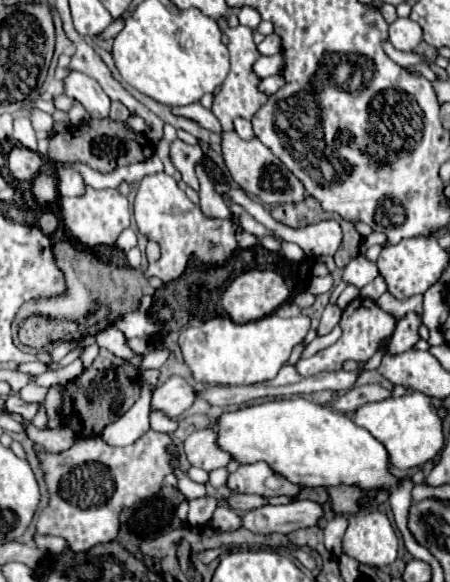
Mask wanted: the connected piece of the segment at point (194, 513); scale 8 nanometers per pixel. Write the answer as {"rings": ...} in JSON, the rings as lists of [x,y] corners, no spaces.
{"rings":[[[202,497],[202,499],[188,501],[188,503],[190,503],[188,523],[190,525],[204,525],[212,517],[212,513],[214,513],[214,509],[218,505],[218,499],[214,499],[214,497]]]}

